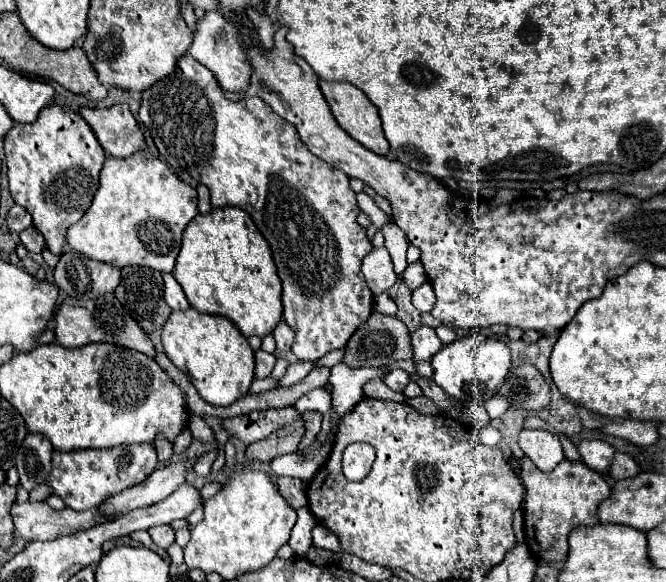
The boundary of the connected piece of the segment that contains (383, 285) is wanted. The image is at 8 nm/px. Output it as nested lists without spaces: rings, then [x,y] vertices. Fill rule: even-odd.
[[[373,248],[363,258],[361,272],[363,272],[365,280],[367,280],[367,286],[371,288],[371,292],[375,296],[387,292],[395,284],[395,280],[397,280],[395,272],[393,272],[393,262],[389,258],[387,248]]]

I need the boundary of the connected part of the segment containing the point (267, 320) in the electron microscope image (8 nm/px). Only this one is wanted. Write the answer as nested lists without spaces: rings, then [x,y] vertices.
[[[225,206],[211,210],[209,214],[197,214],[191,224],[183,230],[183,242],[173,270],[175,280],[181,284],[189,304],[201,314],[223,316],[231,320],[243,336],[267,336],[279,324],[283,306],[281,306],[281,284],[275,272],[271,250],[267,240],[261,236],[251,216],[235,206]]]

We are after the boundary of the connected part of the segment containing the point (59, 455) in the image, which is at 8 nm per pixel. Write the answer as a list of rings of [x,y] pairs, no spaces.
[[[153,444],[115,446],[105,450],[77,450],[77,452],[53,452],[53,470],[47,484],[53,488],[65,506],[73,510],[89,510],[101,506],[107,498],[119,494],[125,488],[141,484],[155,472],[159,460]]]

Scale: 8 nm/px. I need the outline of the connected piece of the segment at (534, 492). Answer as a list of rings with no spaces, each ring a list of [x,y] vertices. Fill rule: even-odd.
[[[527,456],[521,458],[519,474],[525,486],[523,514],[529,550],[543,562],[565,562],[569,532],[577,526],[593,526],[599,522],[597,506],[611,492],[607,480],[583,462],[571,460],[563,460],[553,472],[541,472]]]

